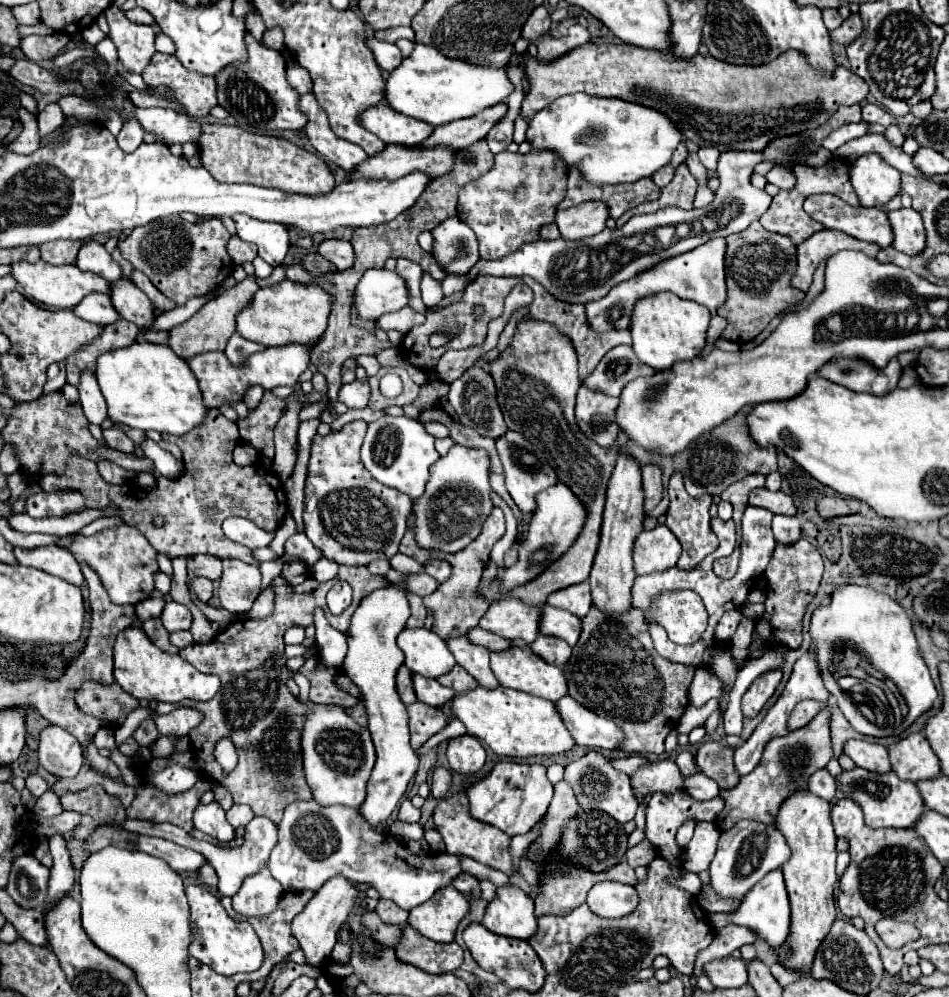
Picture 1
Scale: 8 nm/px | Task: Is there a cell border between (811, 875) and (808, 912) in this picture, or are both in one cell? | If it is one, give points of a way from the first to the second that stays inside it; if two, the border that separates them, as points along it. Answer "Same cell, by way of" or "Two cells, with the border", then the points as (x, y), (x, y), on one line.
Same cell, by way of (809, 894)

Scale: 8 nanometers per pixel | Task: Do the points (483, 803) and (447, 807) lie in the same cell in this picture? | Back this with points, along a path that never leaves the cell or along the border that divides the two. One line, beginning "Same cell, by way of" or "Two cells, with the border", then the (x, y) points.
Two cells, with the border (465, 791), (469, 798), (470, 814), (482, 822), (496, 826), (496, 828), (499, 828), (511, 837)

